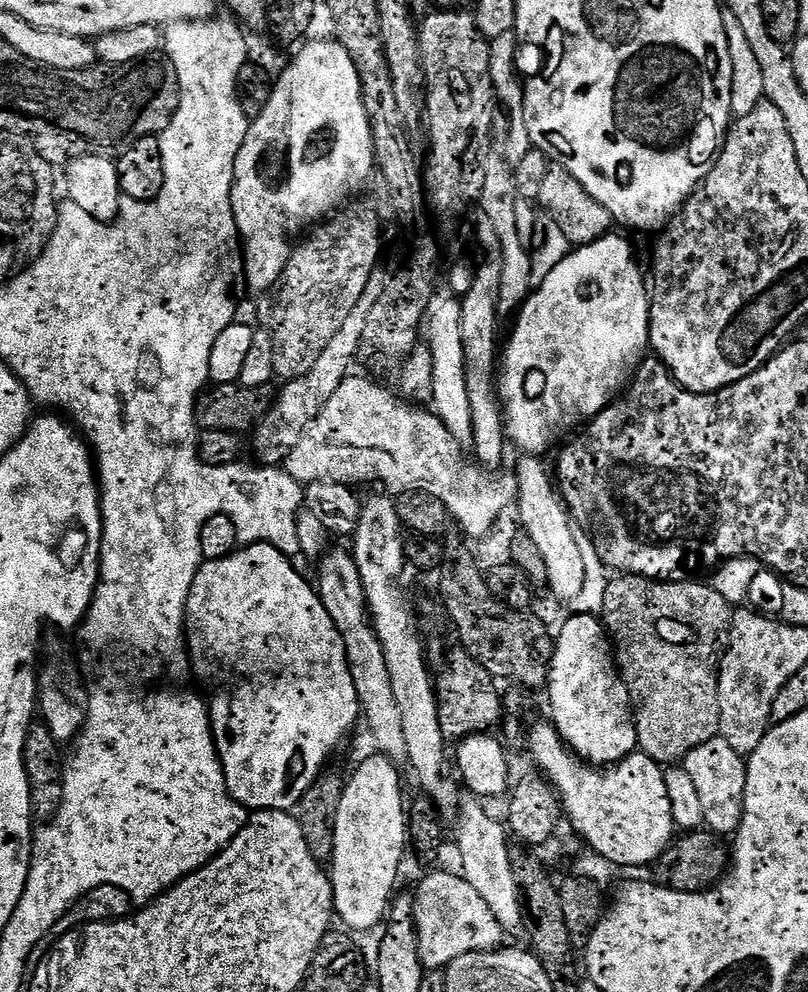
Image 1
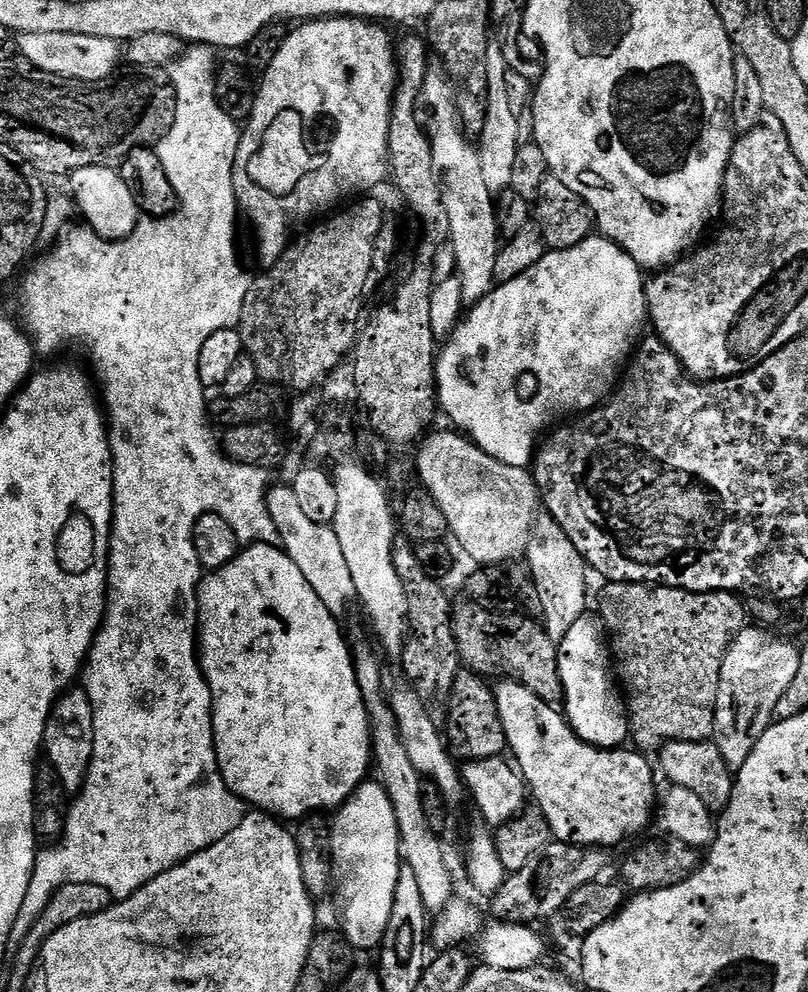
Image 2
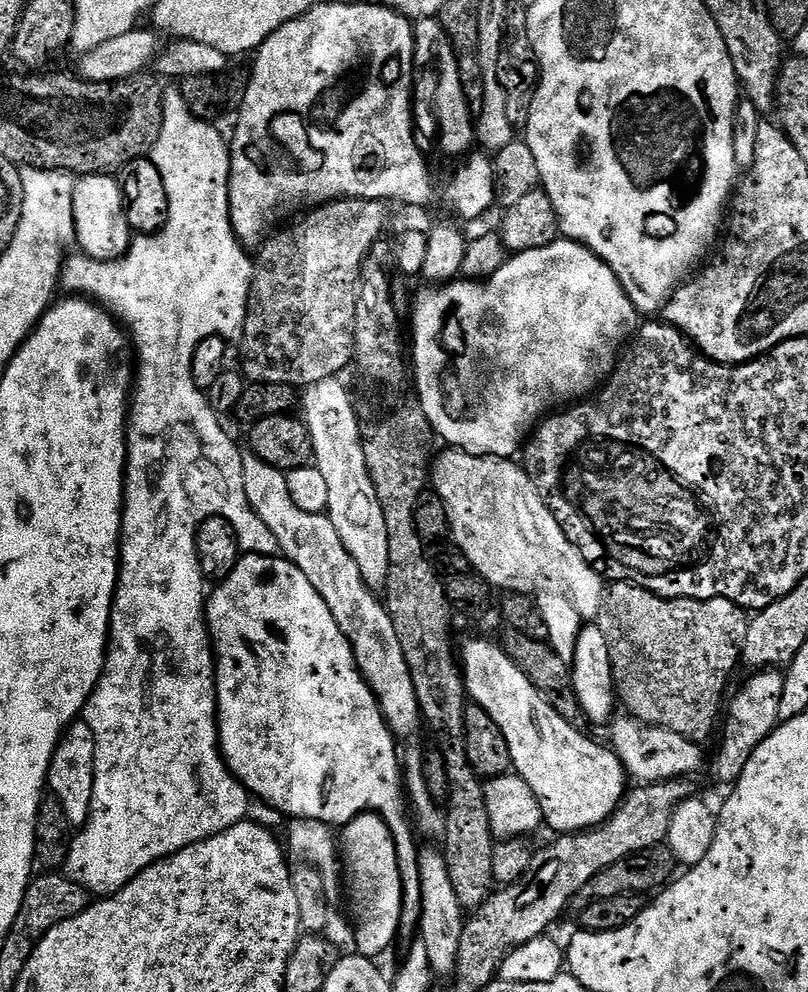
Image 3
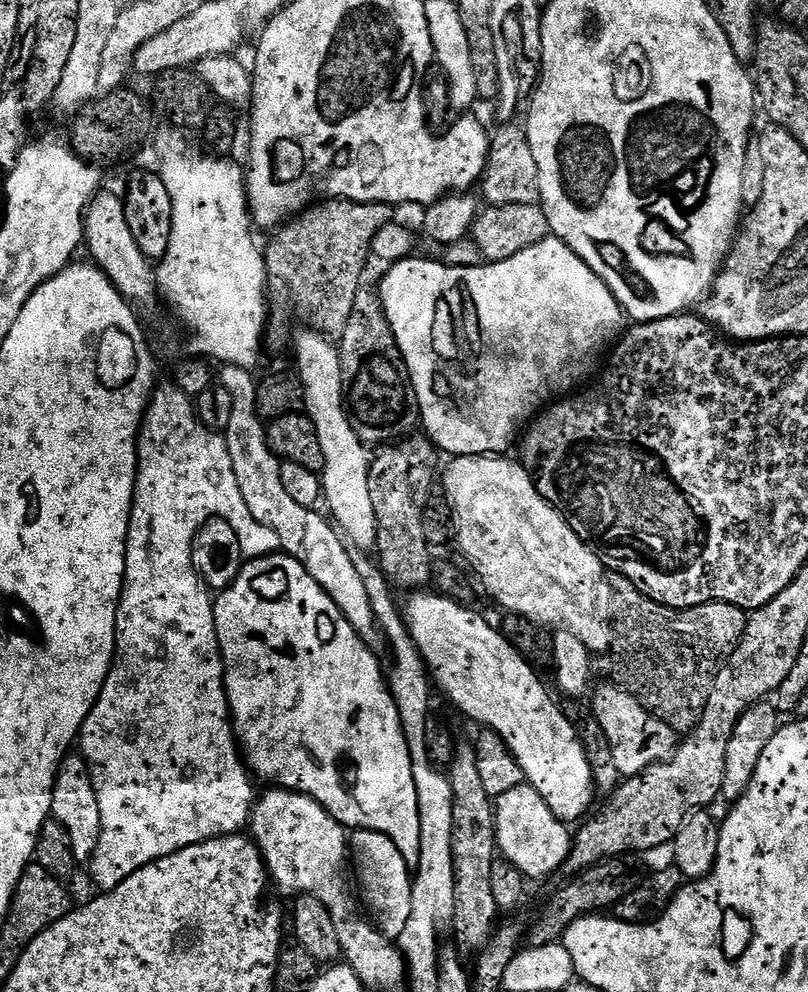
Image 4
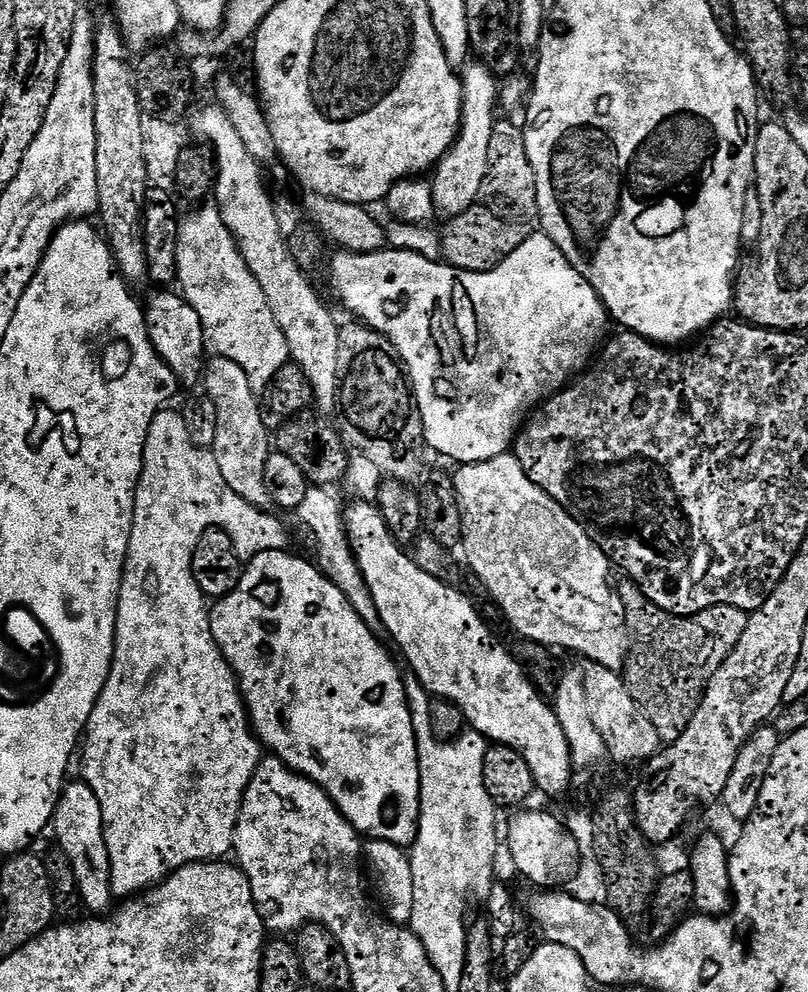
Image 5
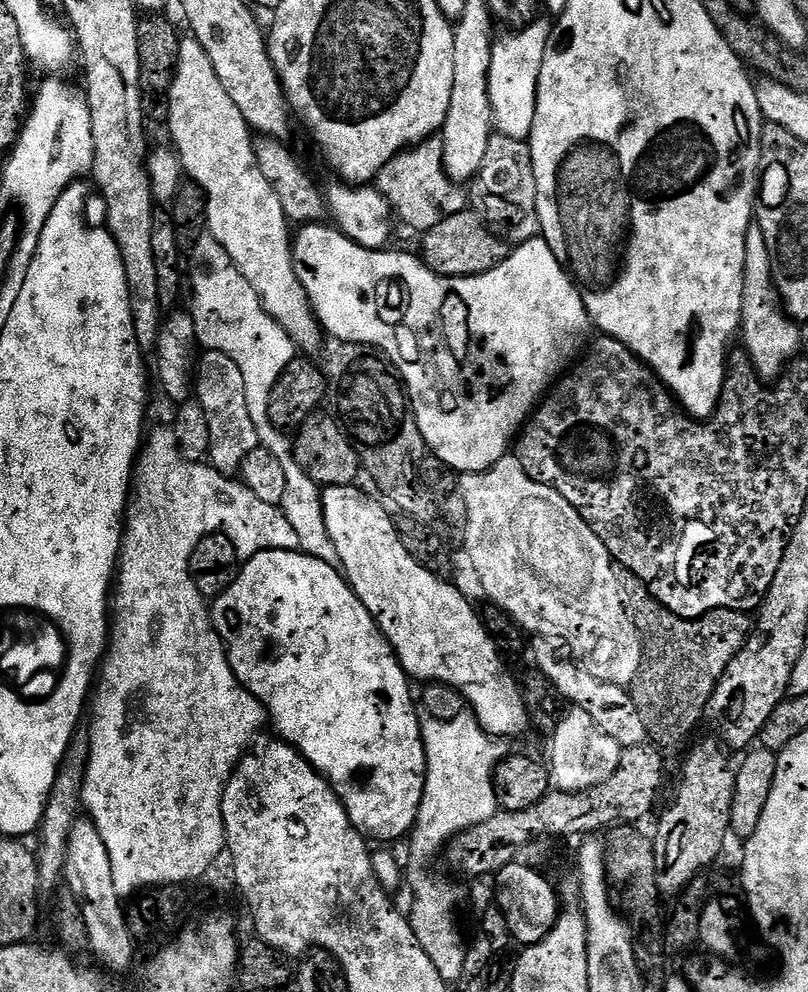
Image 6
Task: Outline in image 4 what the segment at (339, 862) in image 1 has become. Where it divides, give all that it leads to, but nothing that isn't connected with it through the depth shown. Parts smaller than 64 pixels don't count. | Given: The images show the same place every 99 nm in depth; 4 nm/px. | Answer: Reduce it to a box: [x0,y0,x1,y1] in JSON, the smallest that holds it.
[350,830,413,941]

